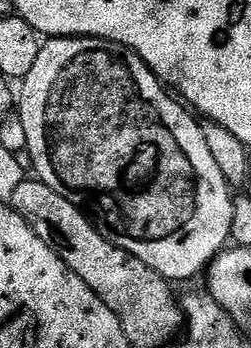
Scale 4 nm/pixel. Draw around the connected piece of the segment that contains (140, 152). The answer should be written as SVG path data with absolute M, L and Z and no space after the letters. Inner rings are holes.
M55 37L43 44L40 55L36 55L32 71L28 71L28 75L21 78L20 85L22 93L20 89L20 96L16 101L16 117L18 113L19 119L22 120L22 133L26 136L30 161L38 172L35 173L37 180L43 181L45 185L52 187L52 191L64 195L73 205L89 214L96 228L113 245L128 251L128 255L136 255L140 263L152 267L152 271L156 271L167 281L186 281L189 277L196 276L201 269L202 272L209 270L214 258L227 248L230 241L234 206L232 186L224 179L219 165L209 151L199 118L181 100L171 96L167 86L159 81L158 76L132 50L114 41L103 41L101 37Z

